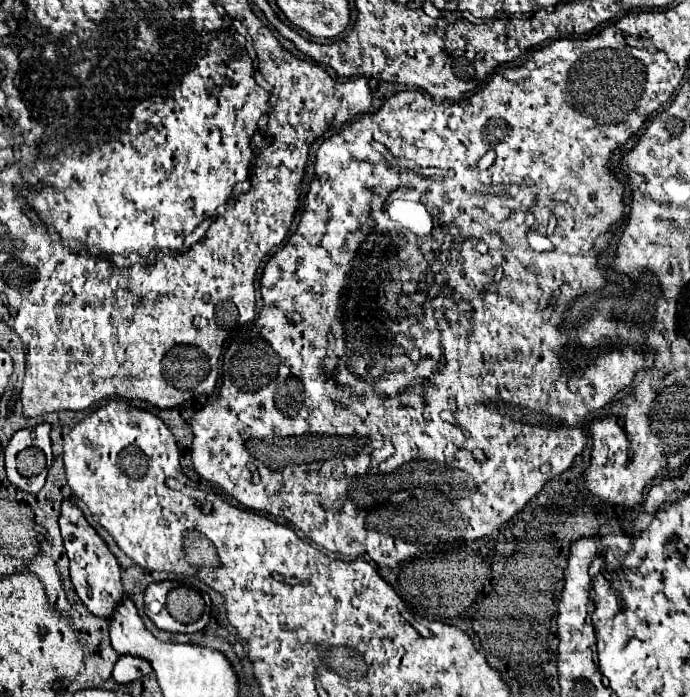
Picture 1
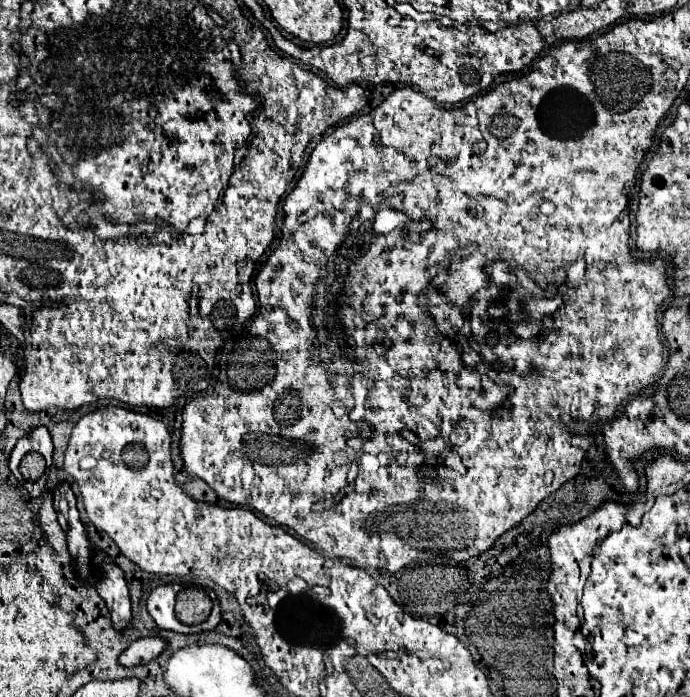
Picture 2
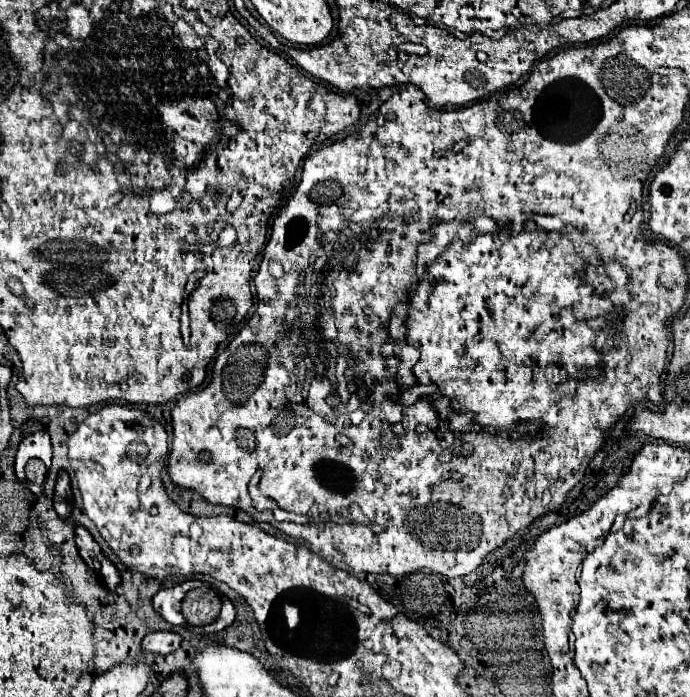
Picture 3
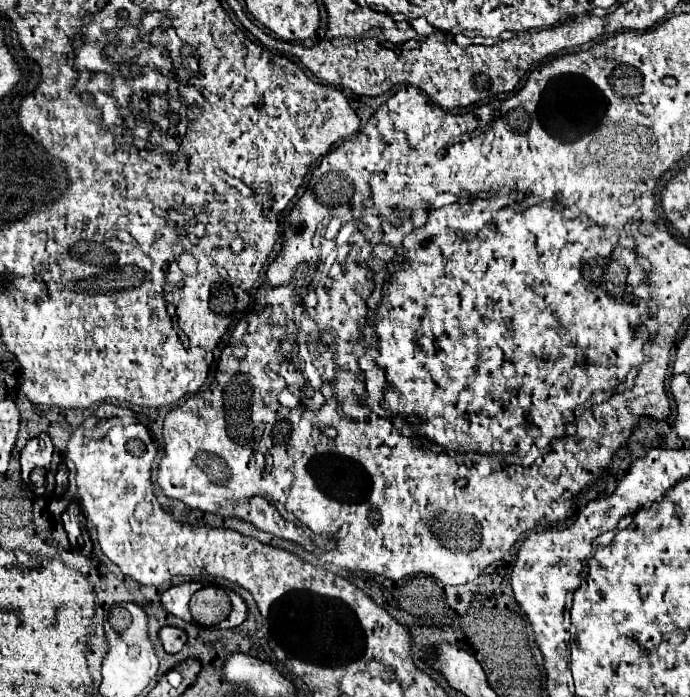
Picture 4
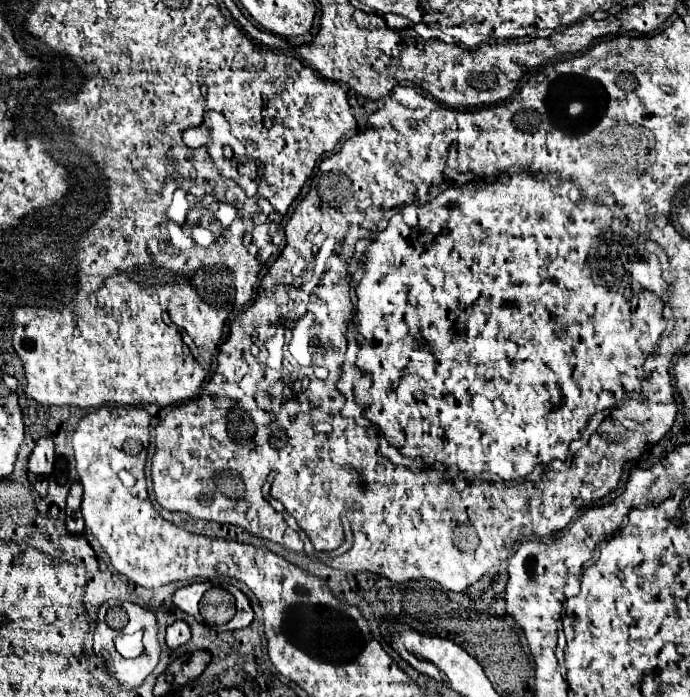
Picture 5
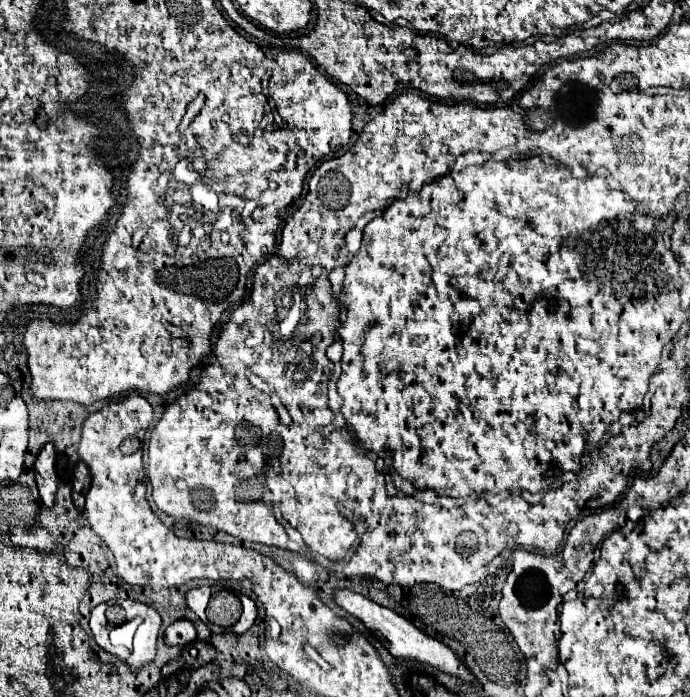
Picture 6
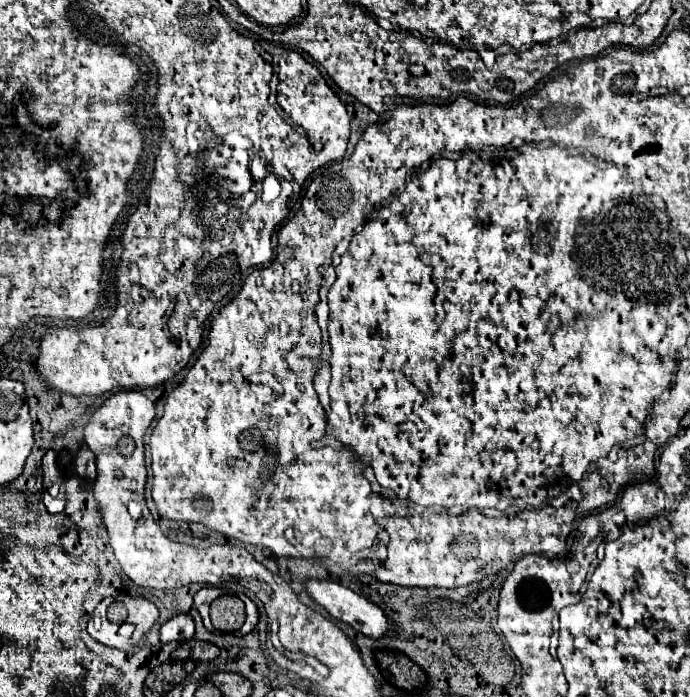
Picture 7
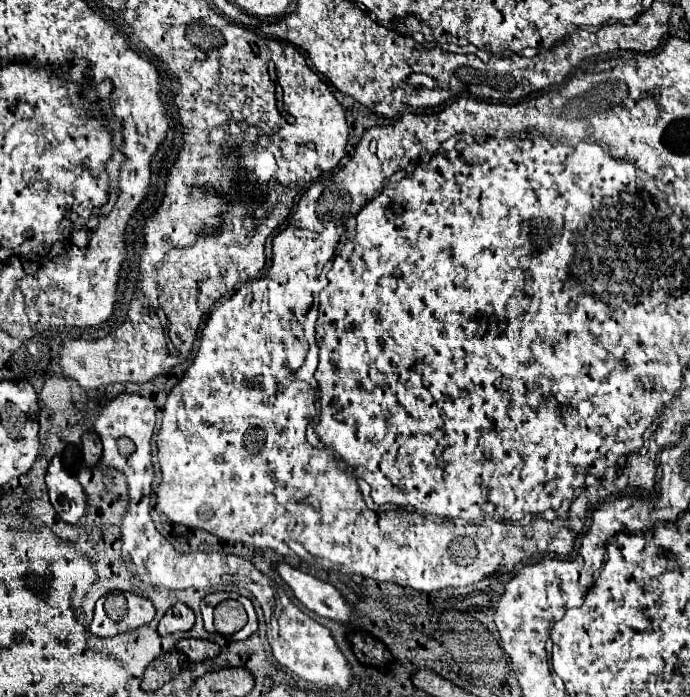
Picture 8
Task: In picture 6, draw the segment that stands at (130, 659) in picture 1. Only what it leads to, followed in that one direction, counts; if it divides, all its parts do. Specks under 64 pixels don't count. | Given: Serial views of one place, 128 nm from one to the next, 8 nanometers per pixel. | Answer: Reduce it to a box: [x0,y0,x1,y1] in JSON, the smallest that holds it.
[164,620,196,646]

